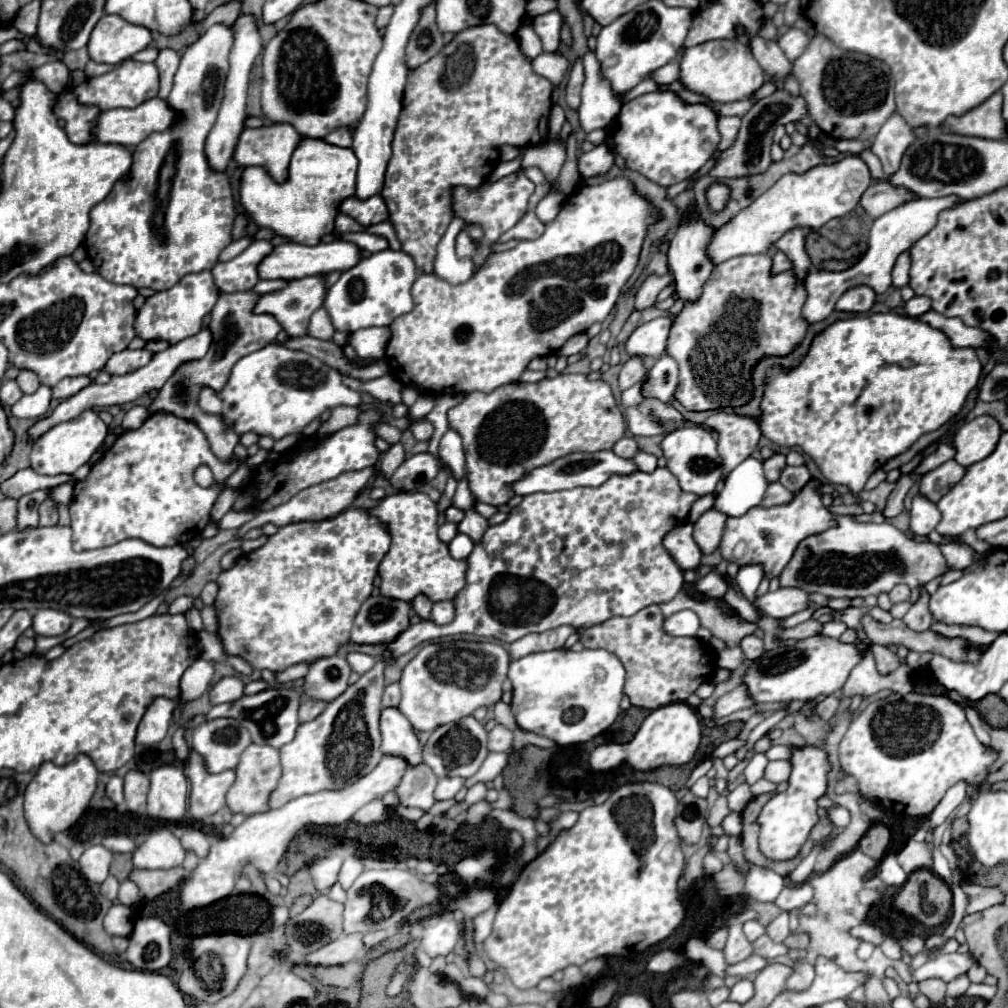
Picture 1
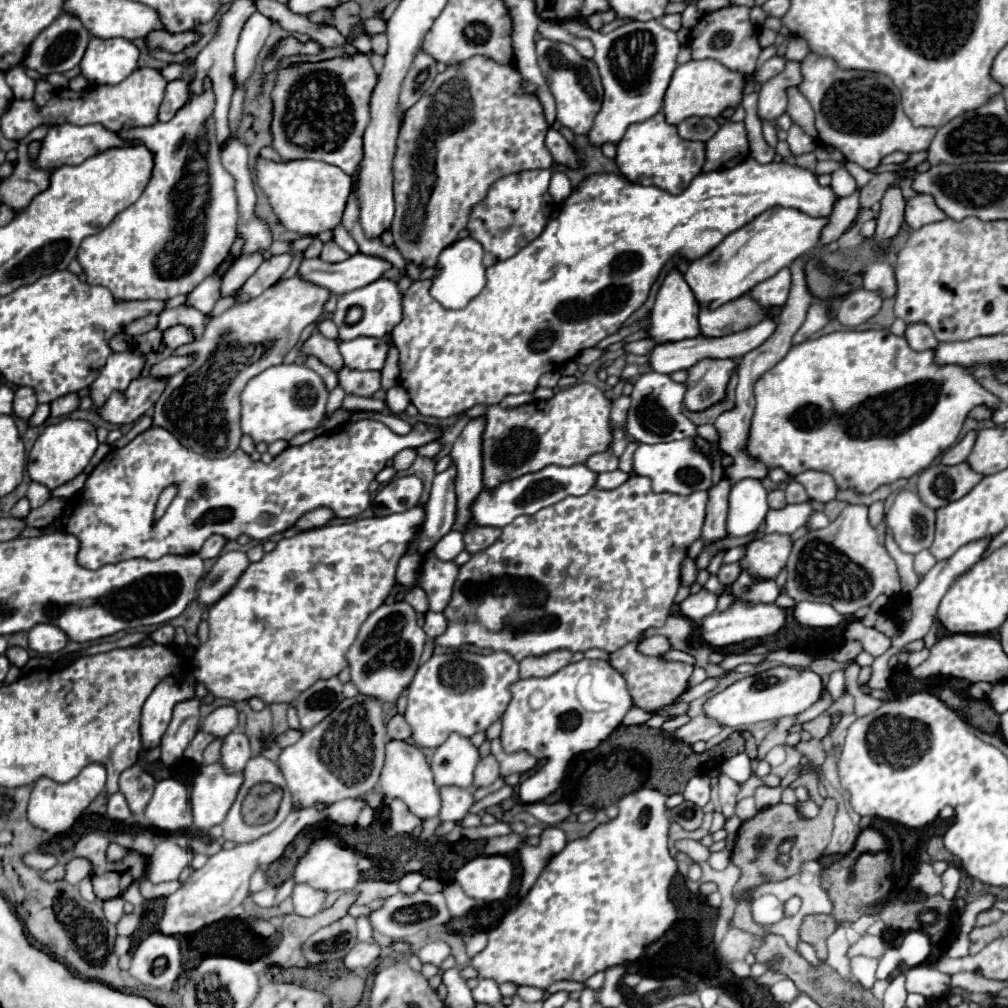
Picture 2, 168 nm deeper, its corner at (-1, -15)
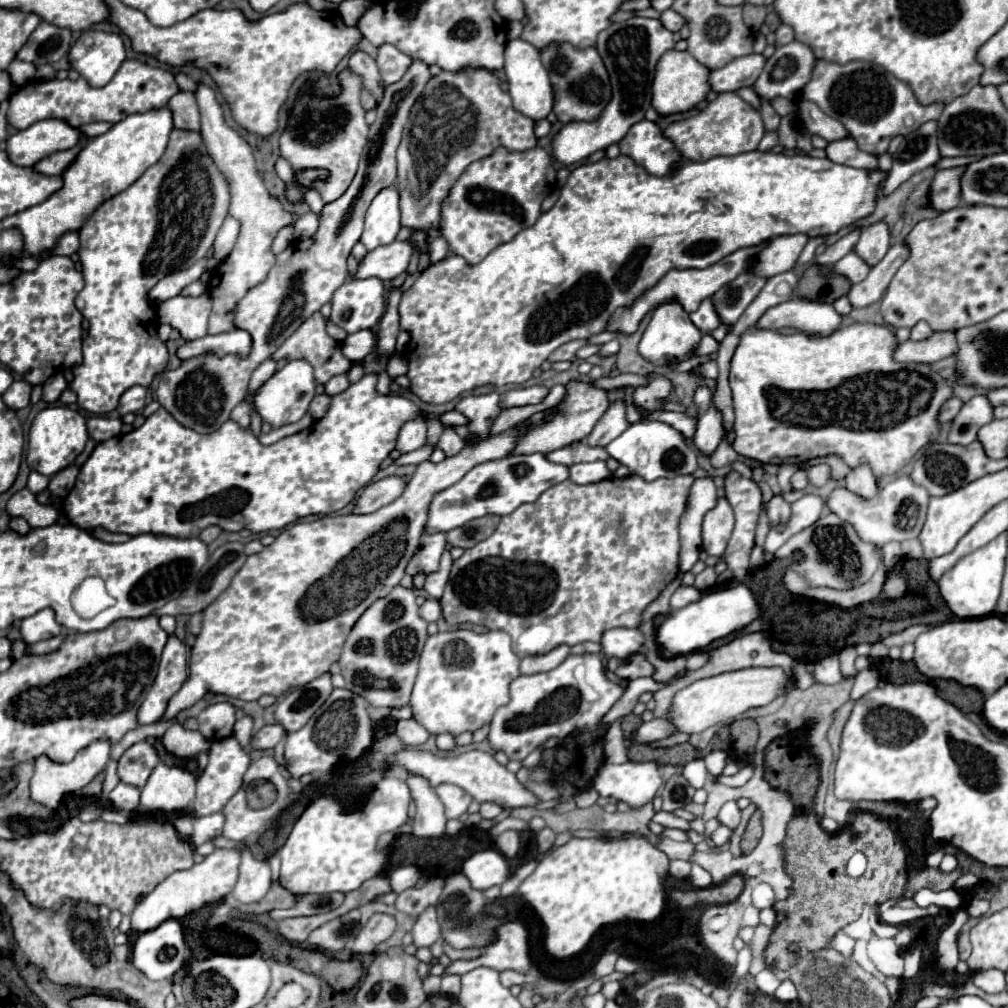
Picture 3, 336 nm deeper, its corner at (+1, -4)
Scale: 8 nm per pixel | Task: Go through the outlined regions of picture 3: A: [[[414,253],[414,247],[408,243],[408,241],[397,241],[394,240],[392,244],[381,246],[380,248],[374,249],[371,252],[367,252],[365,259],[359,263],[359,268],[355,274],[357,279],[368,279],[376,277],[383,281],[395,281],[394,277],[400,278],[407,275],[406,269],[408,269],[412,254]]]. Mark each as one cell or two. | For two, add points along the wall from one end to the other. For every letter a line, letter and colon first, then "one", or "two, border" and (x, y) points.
A: one

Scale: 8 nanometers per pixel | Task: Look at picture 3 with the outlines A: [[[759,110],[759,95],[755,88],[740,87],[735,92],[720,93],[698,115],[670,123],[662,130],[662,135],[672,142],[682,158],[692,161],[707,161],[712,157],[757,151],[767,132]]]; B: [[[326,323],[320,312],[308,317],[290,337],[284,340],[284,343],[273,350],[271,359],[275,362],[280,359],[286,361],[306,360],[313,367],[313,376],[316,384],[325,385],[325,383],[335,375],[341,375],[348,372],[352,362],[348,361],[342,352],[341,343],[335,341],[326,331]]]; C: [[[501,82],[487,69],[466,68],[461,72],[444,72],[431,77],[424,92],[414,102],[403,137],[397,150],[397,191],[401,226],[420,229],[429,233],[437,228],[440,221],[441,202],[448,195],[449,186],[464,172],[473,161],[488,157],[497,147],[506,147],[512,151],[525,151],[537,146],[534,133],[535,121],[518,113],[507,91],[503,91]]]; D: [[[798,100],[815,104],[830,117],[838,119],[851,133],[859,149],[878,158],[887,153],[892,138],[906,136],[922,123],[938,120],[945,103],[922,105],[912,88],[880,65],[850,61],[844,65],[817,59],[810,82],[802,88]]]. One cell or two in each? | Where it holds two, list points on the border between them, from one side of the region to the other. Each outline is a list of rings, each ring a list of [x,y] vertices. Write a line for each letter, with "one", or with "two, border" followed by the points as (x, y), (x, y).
A: two, border (735, 92), (747, 102), (758, 110)
B: one
C: one
D: one

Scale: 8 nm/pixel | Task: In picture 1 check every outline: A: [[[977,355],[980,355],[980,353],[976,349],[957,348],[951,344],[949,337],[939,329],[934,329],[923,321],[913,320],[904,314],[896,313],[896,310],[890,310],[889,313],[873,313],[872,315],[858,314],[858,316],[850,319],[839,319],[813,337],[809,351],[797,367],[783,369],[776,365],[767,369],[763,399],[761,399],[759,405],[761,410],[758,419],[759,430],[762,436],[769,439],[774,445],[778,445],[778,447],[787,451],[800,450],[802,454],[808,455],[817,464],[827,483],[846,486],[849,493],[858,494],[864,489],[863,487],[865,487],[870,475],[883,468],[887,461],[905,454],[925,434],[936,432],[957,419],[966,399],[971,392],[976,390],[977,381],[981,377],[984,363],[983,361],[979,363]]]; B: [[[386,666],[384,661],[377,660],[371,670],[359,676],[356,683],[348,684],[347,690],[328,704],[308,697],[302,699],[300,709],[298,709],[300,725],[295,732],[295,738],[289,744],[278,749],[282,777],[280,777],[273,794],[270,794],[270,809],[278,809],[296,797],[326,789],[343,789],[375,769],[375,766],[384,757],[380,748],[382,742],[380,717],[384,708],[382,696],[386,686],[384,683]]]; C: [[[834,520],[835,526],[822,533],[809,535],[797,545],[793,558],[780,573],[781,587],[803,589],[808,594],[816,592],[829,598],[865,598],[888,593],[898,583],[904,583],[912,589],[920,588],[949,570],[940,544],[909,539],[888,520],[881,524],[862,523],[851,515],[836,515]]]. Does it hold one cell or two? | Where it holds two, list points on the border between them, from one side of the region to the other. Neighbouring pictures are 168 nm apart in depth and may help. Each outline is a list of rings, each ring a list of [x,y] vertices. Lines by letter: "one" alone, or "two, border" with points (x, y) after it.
A: one
B: two, border (327, 704), (311, 720), (300, 723)
C: one

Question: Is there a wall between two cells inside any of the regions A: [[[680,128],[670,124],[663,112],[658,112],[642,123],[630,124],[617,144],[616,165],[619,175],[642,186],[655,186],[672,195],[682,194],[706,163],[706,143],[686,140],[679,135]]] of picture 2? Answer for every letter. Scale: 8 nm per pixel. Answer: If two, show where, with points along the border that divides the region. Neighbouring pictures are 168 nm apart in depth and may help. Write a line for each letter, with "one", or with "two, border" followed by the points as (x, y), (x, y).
A: one

